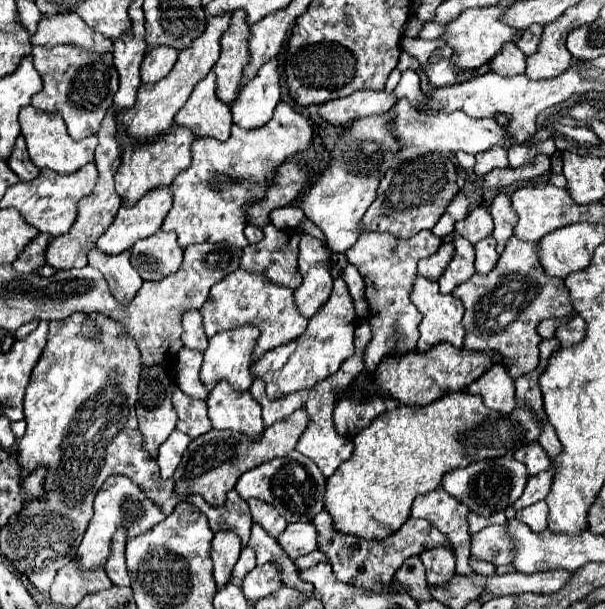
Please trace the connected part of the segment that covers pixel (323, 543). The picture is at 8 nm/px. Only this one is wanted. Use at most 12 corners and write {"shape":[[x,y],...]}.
{"shape":[[408,518],[384,540],[312,520],[334,576],[382,592],[410,556],[448,544],[426,520]]}

